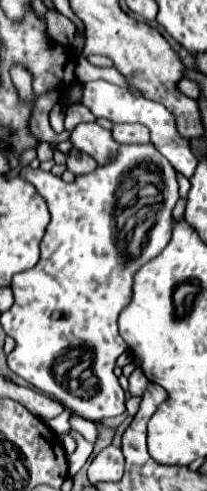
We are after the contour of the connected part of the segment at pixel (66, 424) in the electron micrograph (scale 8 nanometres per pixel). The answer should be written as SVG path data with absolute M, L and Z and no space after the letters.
M62 411L58 417L54 417L54 419L50 419L48 421L48 427L56 433L56 435L62 435L62 433L68 433L72 427L70 427L70 413L68 411Z

